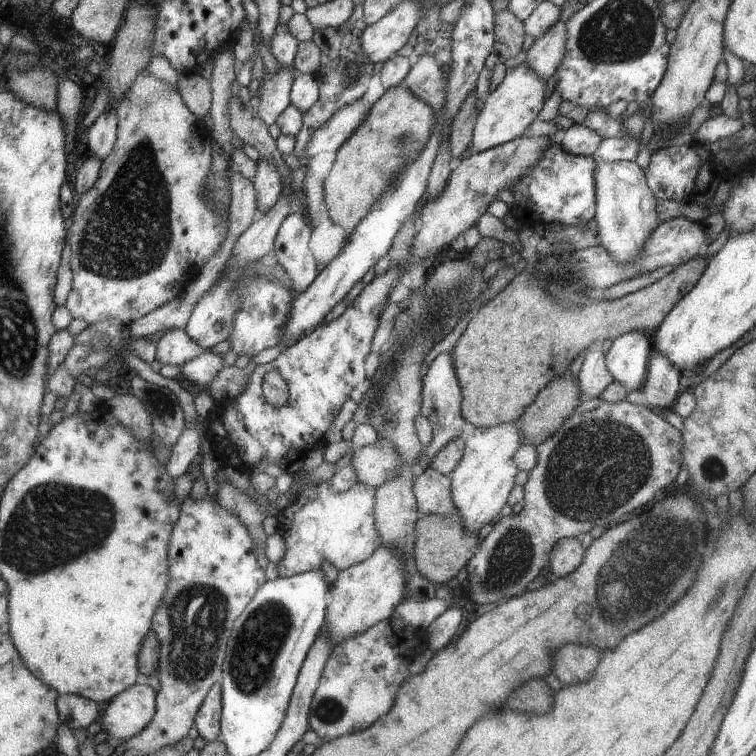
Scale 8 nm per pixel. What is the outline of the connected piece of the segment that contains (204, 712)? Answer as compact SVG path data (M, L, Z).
M220 682L211 687L196 714L195 728L205 742L216 740L220 735L221 688Z

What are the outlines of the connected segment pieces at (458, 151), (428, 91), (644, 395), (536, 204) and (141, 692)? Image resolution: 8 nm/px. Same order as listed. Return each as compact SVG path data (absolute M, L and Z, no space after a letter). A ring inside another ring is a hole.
M470 93L465 98L463 105L460 107L460 111L452 119L450 132L448 133L447 140L449 142L449 155L453 163L456 159L467 150L472 138L472 129L476 122L477 117L477 97L473 93Z
M424 53L419 60L411 66L407 75L400 81L402 88L408 89L422 102L428 103L438 114L444 107L444 89L446 81L443 80L441 68L437 66L432 54Z
M651 348L643 387L628 393L624 401L651 407L656 411L669 408L678 396L680 376L681 372L675 369L667 358Z
M552 144L544 151L543 157L511 188L514 203L510 210L523 226L583 226L595 218L595 173L596 160L591 156L569 155L560 144Z
M140 681L136 686L129 686L128 690L121 692L113 701L104 706L102 730L108 736L108 742L123 741L140 733L155 717L155 692L148 685Z

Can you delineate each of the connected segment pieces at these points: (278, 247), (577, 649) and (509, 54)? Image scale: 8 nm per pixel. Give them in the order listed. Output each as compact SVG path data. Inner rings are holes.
M296 211L283 218L272 242L277 264L291 280L295 294L307 290L318 274L308 248L311 229L303 211Z
M565 644L561 650L557 650L557 666L553 666L553 676L561 684L573 684L587 680L597 666L599 652L591 646L575 646L575 644Z
M510 11L497 12L494 53L503 60L515 57L521 51L523 40L522 22L515 18Z

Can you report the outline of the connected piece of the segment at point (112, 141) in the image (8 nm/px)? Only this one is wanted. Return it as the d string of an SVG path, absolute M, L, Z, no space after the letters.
M109 108L99 115L90 126L88 132L88 147L91 156L105 161L110 156L118 140L118 115L115 108Z

